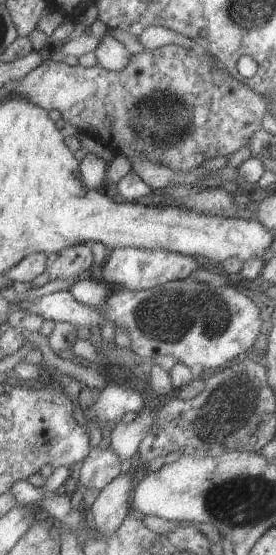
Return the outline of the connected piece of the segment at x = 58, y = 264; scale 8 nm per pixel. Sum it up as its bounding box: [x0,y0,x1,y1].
[47,243,94,281]

